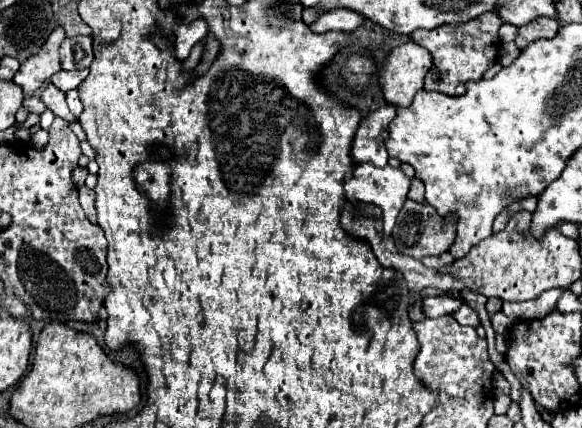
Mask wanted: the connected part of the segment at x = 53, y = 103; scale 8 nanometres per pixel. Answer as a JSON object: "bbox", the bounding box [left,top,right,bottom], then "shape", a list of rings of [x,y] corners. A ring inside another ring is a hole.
{"bbox":[41,84,75,122],"shape":[[[49,84],[49,86],[43,90],[41,100],[43,100],[43,104],[45,104],[45,106],[47,106],[47,108],[55,114],[55,116],[65,118],[67,122],[75,120],[75,118],[73,118],[73,114],[69,112],[69,108],[67,108],[67,102],[65,102],[65,92],[57,90],[53,84]]]}

